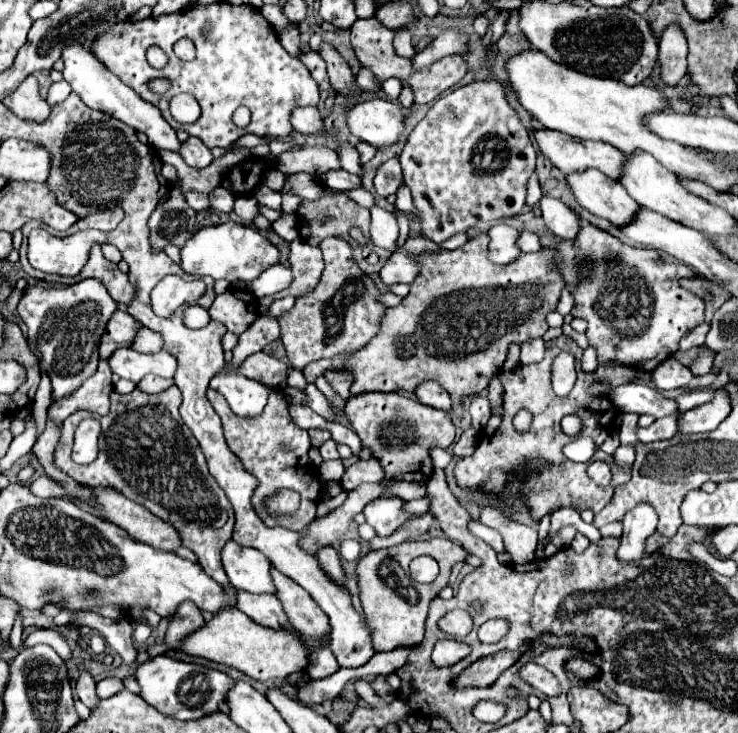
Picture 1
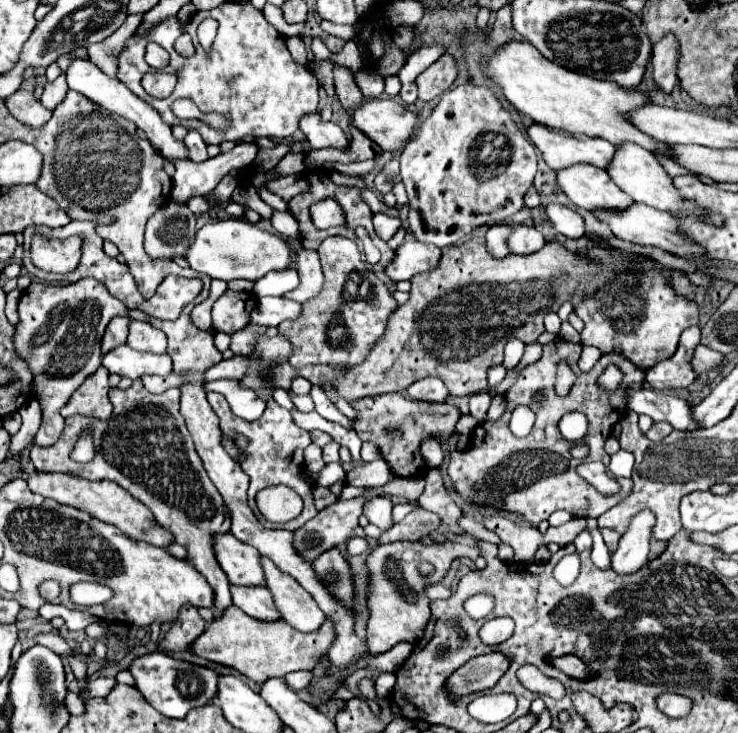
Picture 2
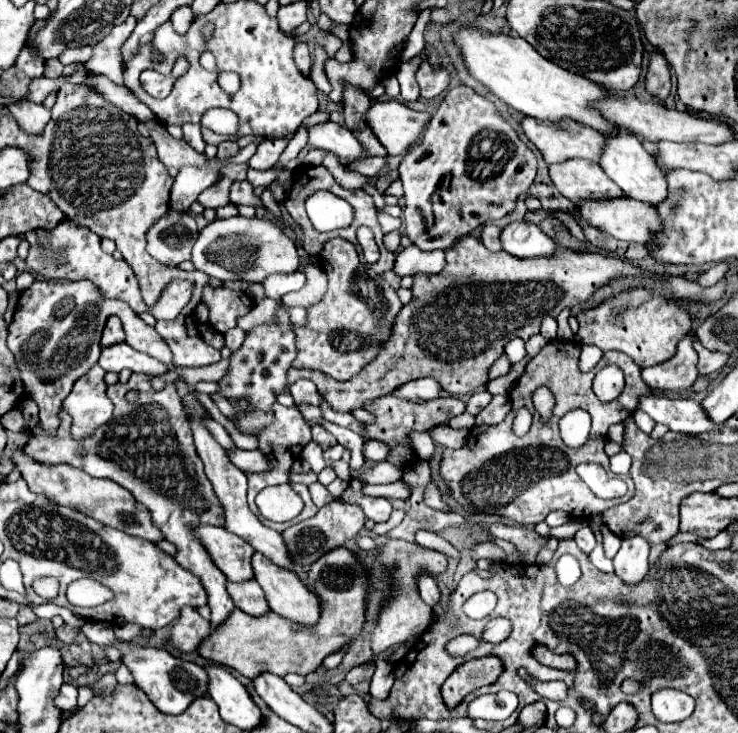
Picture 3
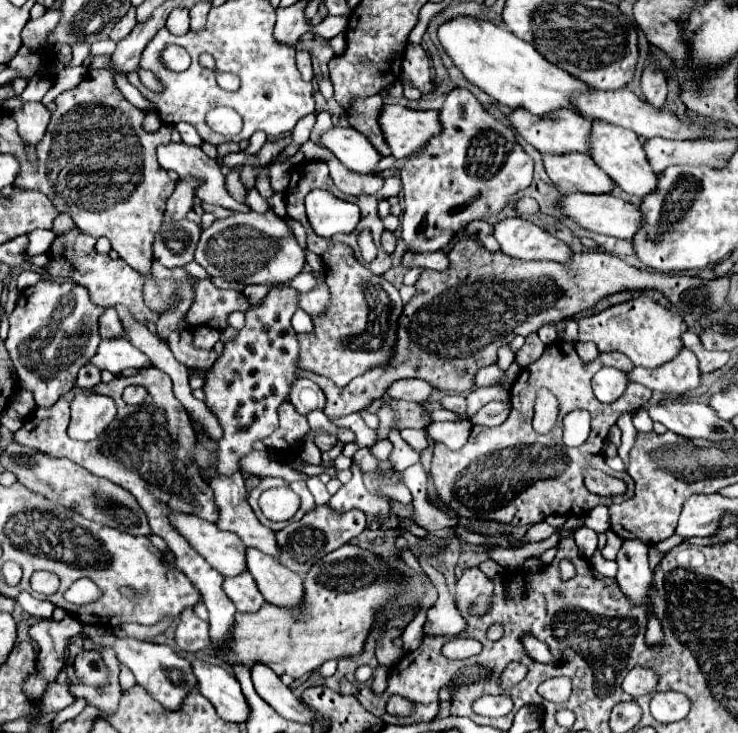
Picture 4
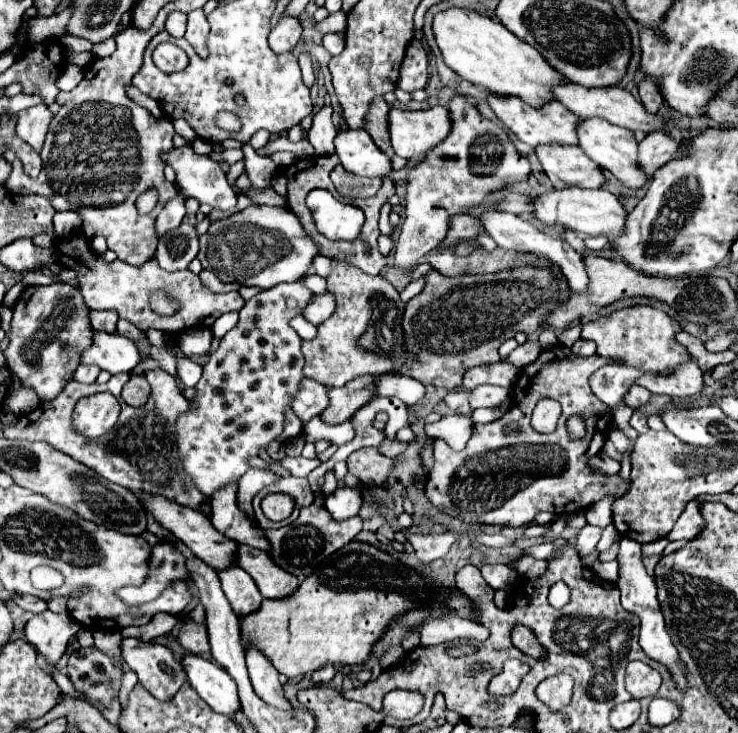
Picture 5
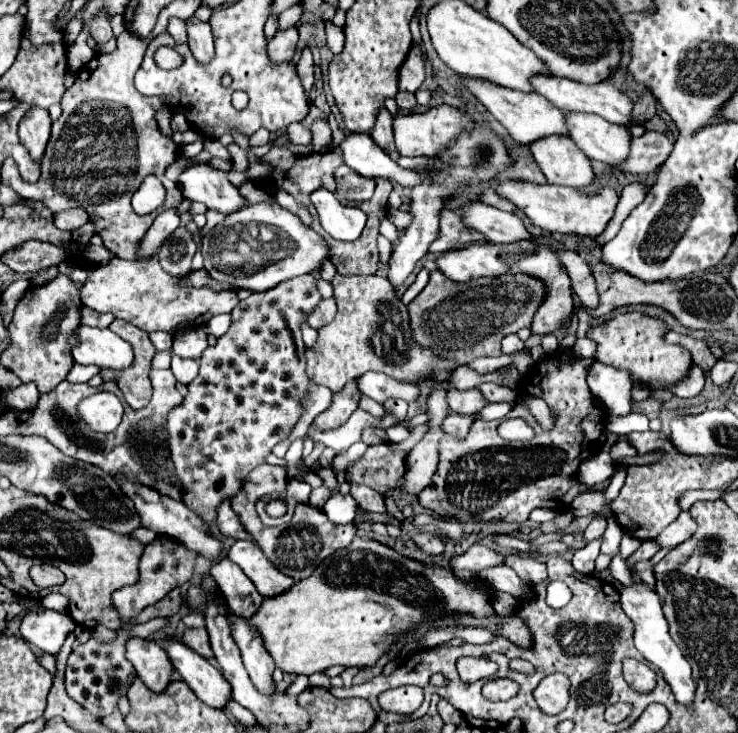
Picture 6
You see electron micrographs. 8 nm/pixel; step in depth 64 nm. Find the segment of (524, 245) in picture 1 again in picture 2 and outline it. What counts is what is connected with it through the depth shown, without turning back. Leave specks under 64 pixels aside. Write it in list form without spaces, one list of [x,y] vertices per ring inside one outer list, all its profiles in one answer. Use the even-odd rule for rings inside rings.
[[[534,224],[512,226],[512,232],[508,236],[508,248],[512,254],[534,254],[544,248],[544,244],[546,240]]]

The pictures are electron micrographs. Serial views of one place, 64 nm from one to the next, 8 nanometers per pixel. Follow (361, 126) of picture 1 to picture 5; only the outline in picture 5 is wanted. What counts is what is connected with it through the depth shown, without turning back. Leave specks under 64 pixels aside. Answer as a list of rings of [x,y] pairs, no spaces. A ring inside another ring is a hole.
[[[434,106],[422,112],[392,108],[388,128],[396,156],[410,160],[426,156],[430,148],[436,148],[444,140],[452,130],[452,118],[446,106]]]

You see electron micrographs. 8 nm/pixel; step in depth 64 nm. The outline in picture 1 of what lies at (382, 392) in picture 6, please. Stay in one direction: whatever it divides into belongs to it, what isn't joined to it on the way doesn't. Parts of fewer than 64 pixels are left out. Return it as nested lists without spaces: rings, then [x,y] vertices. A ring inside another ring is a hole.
[[[426,380],[424,384],[420,384],[420,388],[416,388],[414,396],[418,402],[422,402],[426,406],[434,406],[434,408],[440,408],[446,412],[452,406],[452,398],[440,384],[436,384],[436,380]]]

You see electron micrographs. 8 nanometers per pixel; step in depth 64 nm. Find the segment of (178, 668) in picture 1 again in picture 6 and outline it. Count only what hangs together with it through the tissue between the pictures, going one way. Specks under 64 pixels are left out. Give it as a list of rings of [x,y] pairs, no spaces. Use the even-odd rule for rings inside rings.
[[[131,637],[126,643],[125,656],[148,688],[162,692],[168,686],[172,664],[166,652],[154,640]]]

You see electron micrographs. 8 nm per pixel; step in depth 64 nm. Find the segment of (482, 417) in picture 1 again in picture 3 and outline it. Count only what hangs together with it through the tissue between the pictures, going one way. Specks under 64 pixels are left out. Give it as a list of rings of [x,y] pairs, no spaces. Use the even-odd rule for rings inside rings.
[[[480,388],[480,390],[476,390],[476,392],[468,398],[466,412],[470,412],[472,416],[476,416],[484,406],[488,406],[490,400],[492,400],[492,394],[490,394],[486,388]]]

